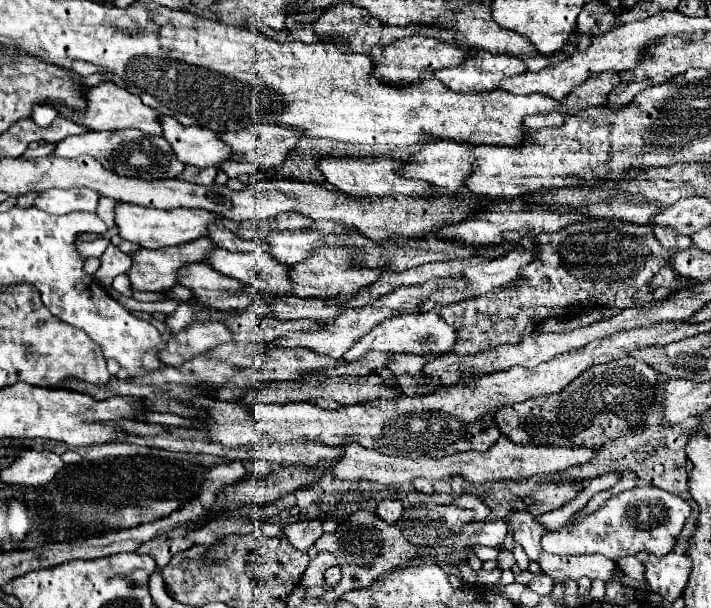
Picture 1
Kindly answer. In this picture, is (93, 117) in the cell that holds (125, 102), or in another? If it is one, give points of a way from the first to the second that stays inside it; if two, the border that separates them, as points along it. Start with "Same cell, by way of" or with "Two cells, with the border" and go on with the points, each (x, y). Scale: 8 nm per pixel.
Same cell, by way of (108, 110)

